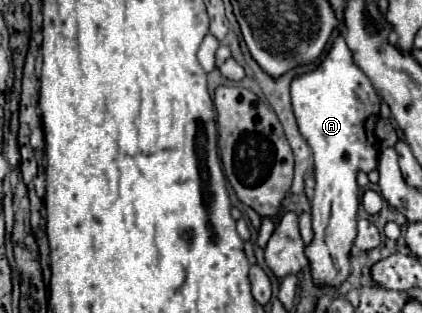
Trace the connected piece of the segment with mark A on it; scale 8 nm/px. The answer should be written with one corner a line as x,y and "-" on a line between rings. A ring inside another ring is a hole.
337,37
333,41
333,47
331,51
327,53
327,57
323,59
323,63
311,71
311,73
305,73
297,79
293,79
291,83
291,103
293,103
293,111
295,111
295,117
297,117
297,125
299,125
299,131
301,135
307,139
311,151
313,151
313,159
315,159
315,179
317,179
317,185
315,185
315,193
313,193
313,201
311,201
311,219
313,219
313,239
311,243
305,247
305,255
309,257
309,267
311,267
311,275
313,275
313,283
319,285
319,287
339,287
341,283
347,281
349,273
351,273
351,263
349,263
349,255
351,255
351,247
353,247
353,241
357,237
357,207
359,207
359,187
355,183
355,175
357,171
373,171
377,169
377,139
375,139
375,121
377,121
377,115
379,115
379,95
377,91
373,89
371,81
365,77
365,73
357,67
357,63
353,61
353,53
351,49
347,47
345,39
343,37

